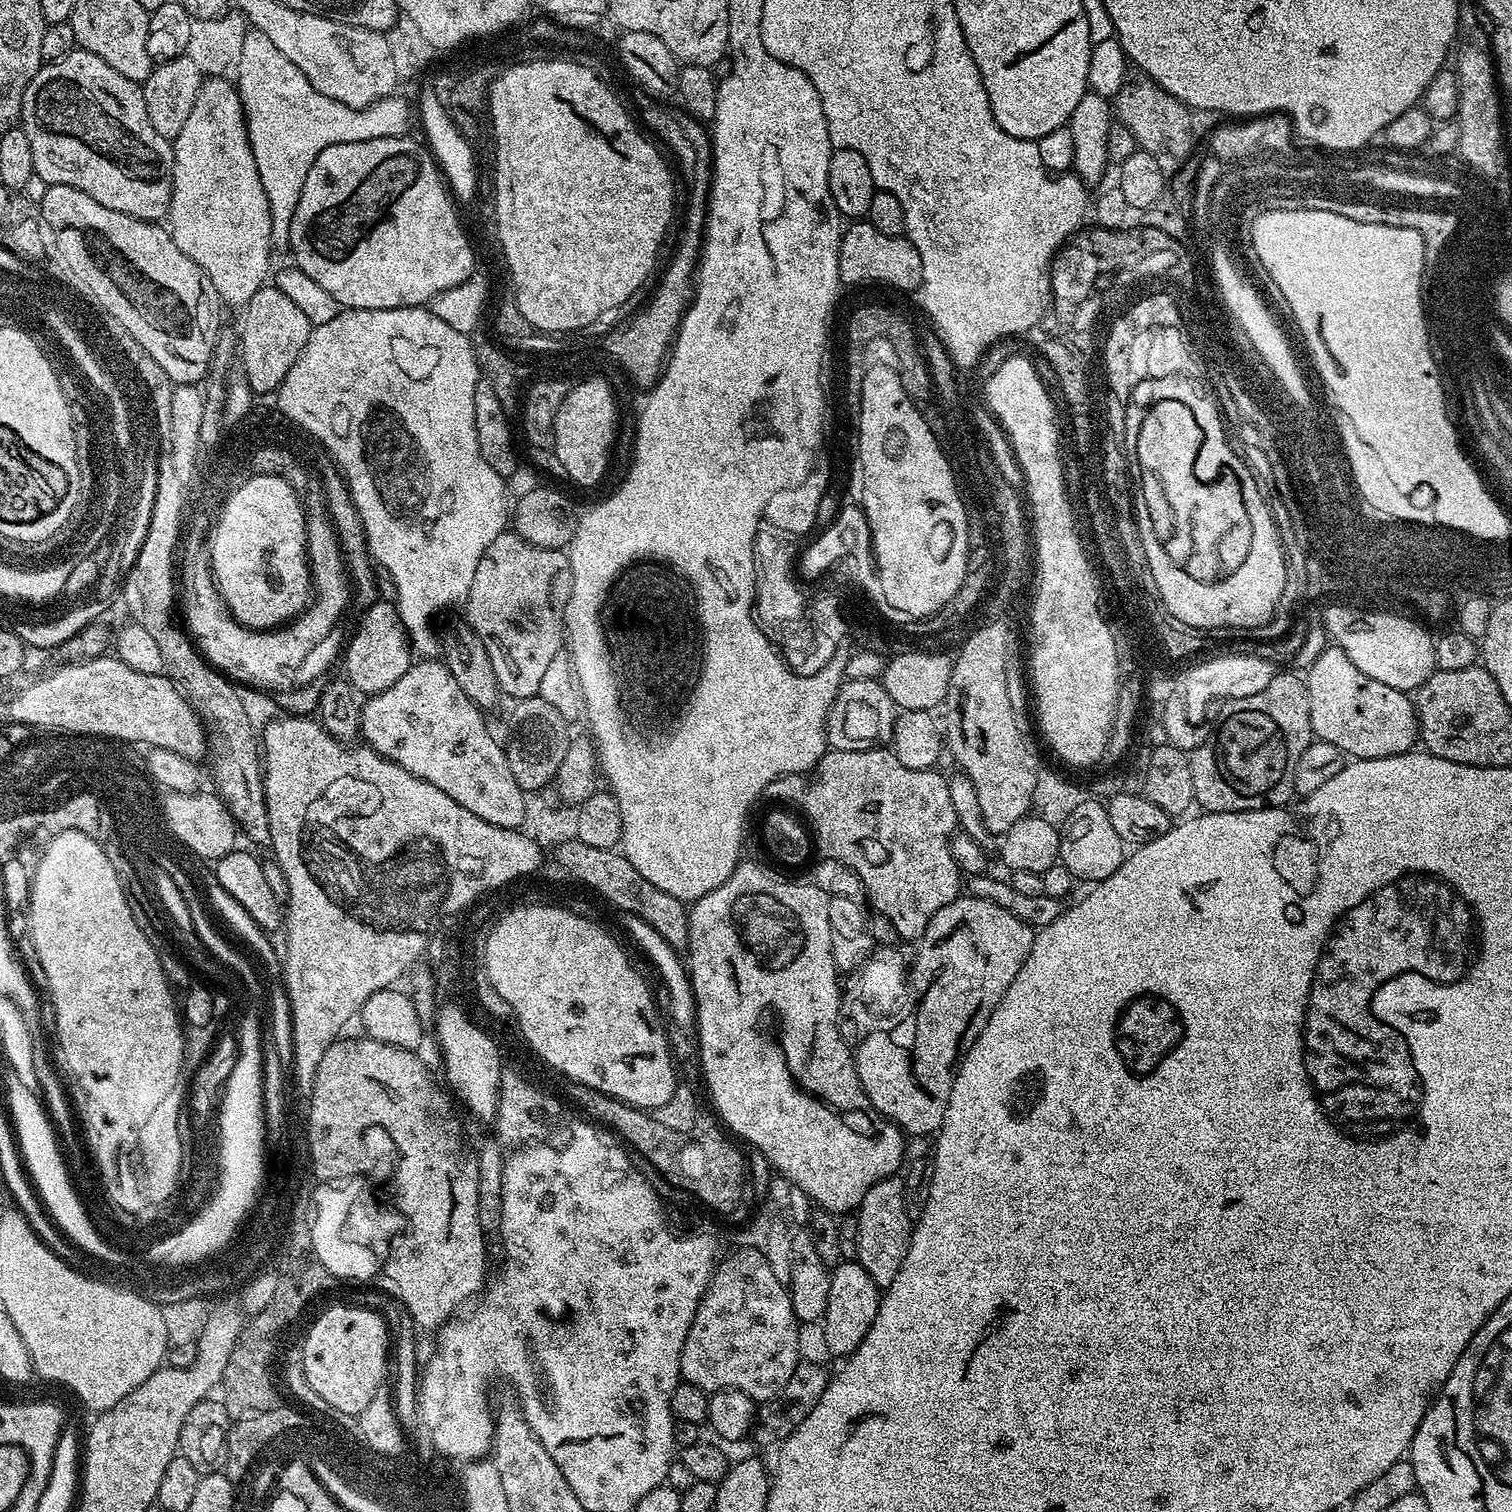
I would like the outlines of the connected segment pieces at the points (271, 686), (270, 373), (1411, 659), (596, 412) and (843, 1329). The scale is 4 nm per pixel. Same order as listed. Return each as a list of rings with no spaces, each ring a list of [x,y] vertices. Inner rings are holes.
[[[181,543],[178,549],[178,608],[184,611],[183,627],[200,649],[200,655],[229,680],[269,694],[288,694],[303,684],[319,681],[319,676],[337,663],[342,642],[340,644],[339,637],[331,631],[328,620],[332,620],[332,616],[328,616],[328,612],[324,612],[324,624],[320,624],[320,620],[312,620],[312,616],[306,616],[301,611],[287,625],[288,640],[284,640],[284,626],[275,630],[257,630],[239,624],[232,617],[228,603],[218,598],[219,592],[211,560],[200,558],[196,550]],[[312,646],[326,660],[306,660],[306,652],[312,652]]]
[[[275,286],[259,288],[254,298],[244,305],[242,315],[244,325],[238,337],[238,360],[244,363],[243,379],[253,393],[270,392],[289,377],[296,352],[306,346],[314,325],[298,310],[297,304]]]
[[[1333,603],[1325,608],[1322,621],[1331,643],[1341,648],[1346,658],[1366,674],[1366,678],[1374,678],[1374,682],[1386,682],[1386,686],[1411,693],[1421,688],[1437,671],[1433,633],[1421,631],[1416,624],[1393,616],[1365,615],[1358,611],[1347,613]]]
[[[589,382],[566,394],[562,406],[554,418],[552,448],[566,469],[567,479],[584,488],[592,488],[604,476],[608,468],[608,455],[616,440],[618,413],[612,408],[612,400],[600,382]]]
[[[856,1260],[843,1261],[831,1269],[830,1298],[826,1298],[826,1310],[822,1321],[826,1336],[826,1346],[834,1357],[847,1358],[866,1338],[866,1330],[874,1326],[878,1314],[882,1289],[866,1274],[866,1270]]]

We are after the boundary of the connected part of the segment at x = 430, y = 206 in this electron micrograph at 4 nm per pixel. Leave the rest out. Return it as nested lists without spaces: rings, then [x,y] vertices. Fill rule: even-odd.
[[[411,135],[394,138],[370,138],[366,142],[342,142],[334,146],[326,146],[318,158],[314,158],[314,166],[310,166],[310,174],[306,174],[306,182],[302,182],[302,198],[298,198],[298,206],[294,210],[294,218],[290,222],[290,253],[300,268],[318,285],[322,286],[334,298],[341,309],[369,308],[370,310],[386,310],[387,308],[419,308],[427,305],[438,294],[458,286],[466,278],[472,265],[472,256],[468,256],[468,244],[464,244],[464,236],[460,236],[461,217],[456,217],[453,197],[446,187],[446,180],[437,167],[432,153],[419,140],[412,140]]]

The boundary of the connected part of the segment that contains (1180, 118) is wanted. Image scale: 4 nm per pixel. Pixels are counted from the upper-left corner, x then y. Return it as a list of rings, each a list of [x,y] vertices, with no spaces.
[[[1140,78],[1137,84],[1125,83],[1114,97],[1114,116],[1119,123],[1126,125],[1130,134],[1134,134],[1136,143],[1141,149],[1155,154],[1170,155],[1192,150],[1188,142],[1194,135],[1193,109],[1186,107],[1181,100],[1174,98],[1147,78]]]

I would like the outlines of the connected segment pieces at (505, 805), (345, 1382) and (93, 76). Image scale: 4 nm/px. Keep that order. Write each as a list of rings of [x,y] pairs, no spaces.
[[[420,658],[408,667],[406,674],[402,674],[402,678],[398,678],[398,682],[394,682],[394,686],[369,695],[363,701],[360,709],[360,736],[362,737],[363,743],[376,751],[379,756],[384,757],[386,760],[394,761],[398,766],[402,766],[402,770],[414,774],[414,778],[422,778],[426,782],[438,786],[438,790],[442,790],[442,794],[454,798],[454,802],[458,802],[458,806],[466,806],[466,810],[470,810],[470,814],[478,814],[478,818],[482,818],[486,823],[493,824],[494,826],[519,829],[523,822],[523,802],[526,793],[520,788],[514,778],[514,774],[510,772],[510,764],[507,762],[505,745],[501,741],[499,744],[492,737],[492,732],[488,729],[488,724],[484,720],[487,720],[485,713],[480,711],[480,707],[477,704],[470,702],[470,698],[466,698],[465,691],[462,690],[462,686],[458,686],[458,682],[454,679],[454,674],[450,674],[450,670],[444,665],[443,659]]]
[[[344,1304],[328,1308],[304,1336],[302,1369],[305,1380],[320,1394],[322,1401],[343,1414],[356,1417],[366,1398],[376,1391],[374,1382],[379,1381],[380,1367],[387,1360],[389,1341],[390,1328],[383,1315],[368,1308],[347,1308]]]
[[[77,50],[66,58],[45,63],[26,86],[19,127],[30,138],[36,175],[46,183],[74,186],[74,190],[90,194],[94,202],[139,220],[160,222],[167,217],[172,193],[172,140],[158,134],[150,123],[143,87],[135,80],[122,78],[98,54]]]

